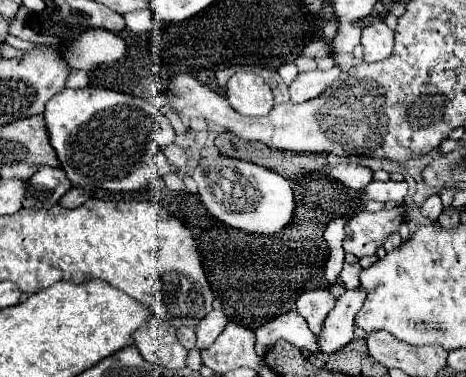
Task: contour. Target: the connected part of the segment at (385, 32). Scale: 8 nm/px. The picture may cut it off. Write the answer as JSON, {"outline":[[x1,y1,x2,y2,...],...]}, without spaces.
{"outline":[[376,20,362,30,360,44,364,48,364,60,378,62,378,60,388,58,392,54,394,34,382,20]]}

